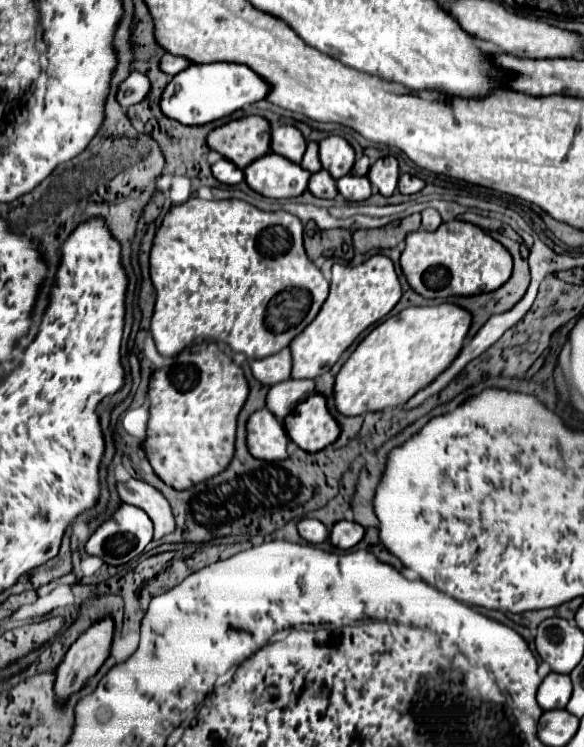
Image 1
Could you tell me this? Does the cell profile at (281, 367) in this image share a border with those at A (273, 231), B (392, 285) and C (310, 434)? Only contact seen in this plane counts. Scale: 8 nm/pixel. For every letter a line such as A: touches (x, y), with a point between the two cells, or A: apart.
A: touches (269, 355)
B: touches (291, 361)
C: apart

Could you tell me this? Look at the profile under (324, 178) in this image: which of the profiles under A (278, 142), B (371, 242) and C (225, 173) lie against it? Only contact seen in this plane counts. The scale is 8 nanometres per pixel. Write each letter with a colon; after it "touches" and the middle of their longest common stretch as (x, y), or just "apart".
A: apart
B: apart
C: apart

